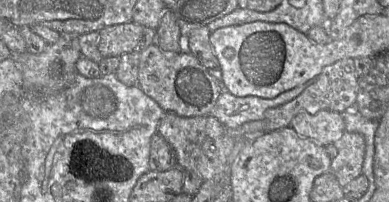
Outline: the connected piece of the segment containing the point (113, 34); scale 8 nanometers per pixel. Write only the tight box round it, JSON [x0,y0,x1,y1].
[99,22,143,57]

